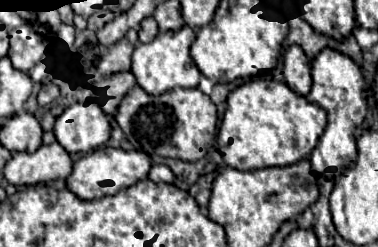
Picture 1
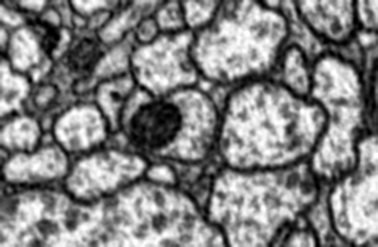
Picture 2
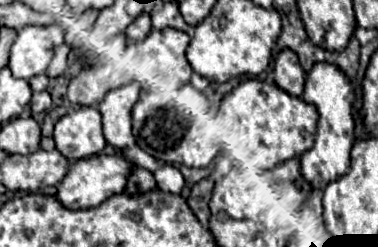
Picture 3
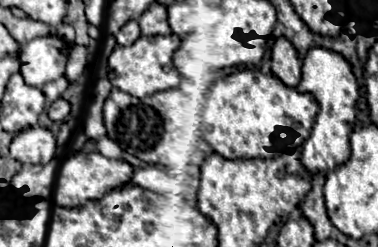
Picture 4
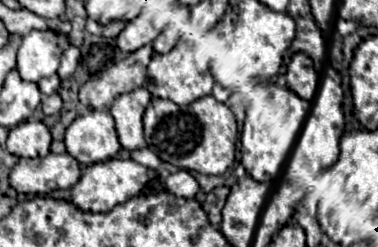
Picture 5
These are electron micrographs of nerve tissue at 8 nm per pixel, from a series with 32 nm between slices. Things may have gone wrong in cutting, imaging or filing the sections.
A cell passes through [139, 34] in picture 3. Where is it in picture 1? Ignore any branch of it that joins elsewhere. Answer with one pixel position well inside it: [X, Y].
[148, 29]

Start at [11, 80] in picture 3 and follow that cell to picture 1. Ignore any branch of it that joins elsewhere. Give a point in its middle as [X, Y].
[12, 89]

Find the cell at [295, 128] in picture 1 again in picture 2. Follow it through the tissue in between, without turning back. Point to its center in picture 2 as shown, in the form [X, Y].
[265, 127]

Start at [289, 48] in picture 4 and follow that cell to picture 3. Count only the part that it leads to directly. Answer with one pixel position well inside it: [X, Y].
[289, 75]

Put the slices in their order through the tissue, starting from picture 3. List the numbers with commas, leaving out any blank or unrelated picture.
3, 5, 4, 2, 1

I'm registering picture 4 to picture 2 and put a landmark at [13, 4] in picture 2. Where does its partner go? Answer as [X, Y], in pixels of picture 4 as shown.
[26, 16]

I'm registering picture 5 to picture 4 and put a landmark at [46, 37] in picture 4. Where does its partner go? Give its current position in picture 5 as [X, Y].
[43, 31]

